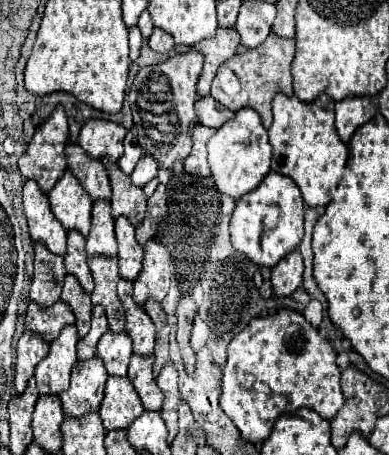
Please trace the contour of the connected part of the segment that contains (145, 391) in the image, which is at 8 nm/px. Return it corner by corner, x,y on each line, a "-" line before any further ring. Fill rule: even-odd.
133,354
127,376
133,382
145,410
161,410
163,392
159,390
151,368
153,368
153,354
147,354
147,356

